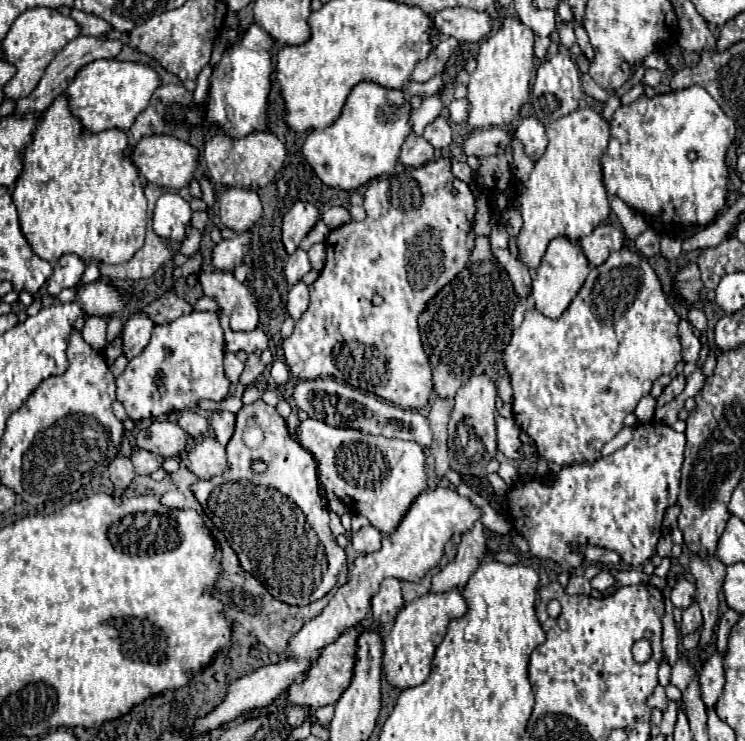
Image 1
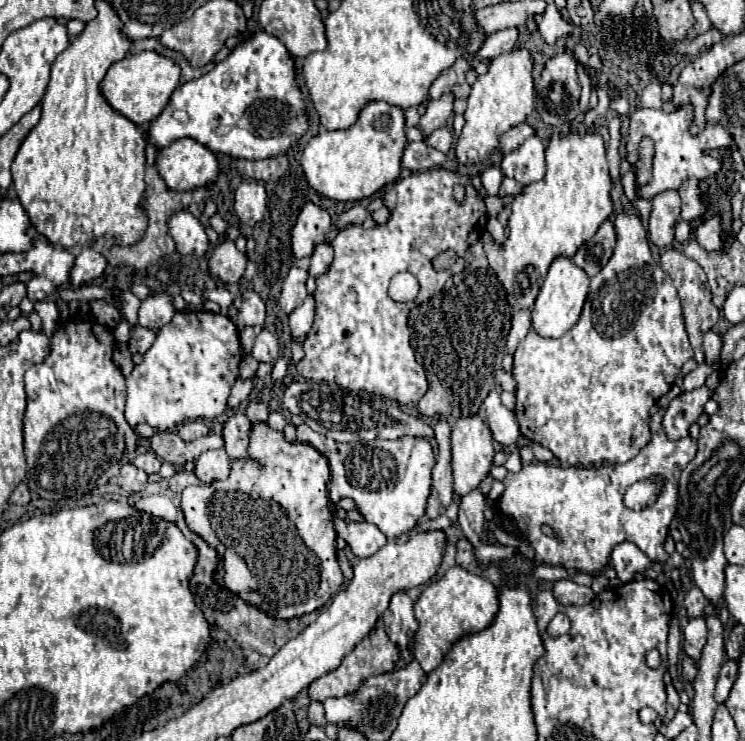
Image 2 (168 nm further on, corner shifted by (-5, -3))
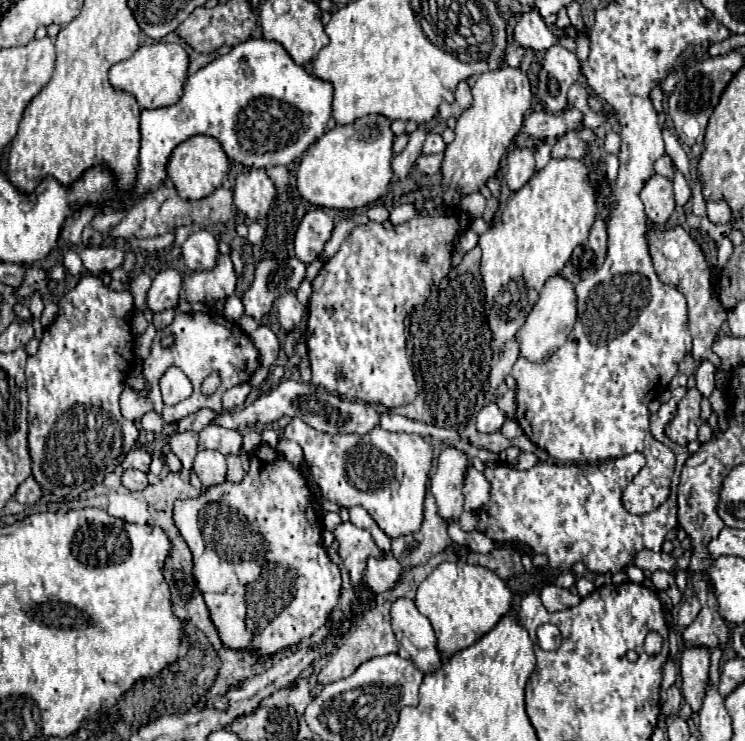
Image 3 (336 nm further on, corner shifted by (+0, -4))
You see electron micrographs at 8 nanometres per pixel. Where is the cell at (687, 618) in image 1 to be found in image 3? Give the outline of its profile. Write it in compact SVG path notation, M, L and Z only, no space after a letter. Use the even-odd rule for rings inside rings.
M686 646L680 656L680 676L682 676L682 694L684 700L692 706L694 712L700 710L704 700L704 690L708 684L708 666L710 652L704 646Z

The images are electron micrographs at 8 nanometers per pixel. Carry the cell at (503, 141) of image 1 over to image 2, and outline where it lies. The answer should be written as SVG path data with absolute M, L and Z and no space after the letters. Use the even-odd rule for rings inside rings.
M519 123L519 125L511 127L511 129L501 137L499 151L509 153L509 151L517 149L521 143L525 143L525 139L529 139L531 135L535 135L535 129L533 129L529 123Z

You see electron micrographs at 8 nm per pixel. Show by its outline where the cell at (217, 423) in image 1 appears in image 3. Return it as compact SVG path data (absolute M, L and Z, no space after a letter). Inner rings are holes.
M248 454L244 456L226 456L226 464L228 464L228 480L232 482L240 482L244 478L244 474L248 472Z

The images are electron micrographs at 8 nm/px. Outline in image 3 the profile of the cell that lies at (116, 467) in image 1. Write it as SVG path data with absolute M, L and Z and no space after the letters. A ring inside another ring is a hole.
M124 470L122 472L122 486L126 486L130 492L140 492L148 486L146 474L140 470Z

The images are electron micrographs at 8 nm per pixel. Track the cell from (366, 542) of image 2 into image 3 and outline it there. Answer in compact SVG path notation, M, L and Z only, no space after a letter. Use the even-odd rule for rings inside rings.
M342 522L334 530L336 542L338 542L338 554L344 562L346 570L350 572L350 580L354 586L362 582L362 570L366 566L368 556L380 556L378 546L374 544L368 530L354 526L352 522Z

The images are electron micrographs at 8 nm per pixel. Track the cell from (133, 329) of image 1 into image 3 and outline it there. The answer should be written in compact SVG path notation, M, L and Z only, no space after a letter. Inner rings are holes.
M160 270L146 294L146 310L152 314L170 310L178 304L182 278L176 270Z

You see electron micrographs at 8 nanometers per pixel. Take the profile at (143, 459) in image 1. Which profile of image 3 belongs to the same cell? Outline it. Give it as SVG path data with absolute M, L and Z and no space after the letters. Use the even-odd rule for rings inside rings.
M132 450L132 452L128 452L128 456L122 462L124 470L136 468L140 472L148 472L148 466L150 466L150 454L146 450Z

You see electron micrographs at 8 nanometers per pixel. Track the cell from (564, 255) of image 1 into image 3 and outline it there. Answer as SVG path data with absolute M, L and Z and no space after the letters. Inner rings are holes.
M560 274L550 276L538 296L538 302L534 304L532 312L528 314L524 326L518 332L518 340L520 340L520 356L532 360L532 362L542 362L544 358L548 358L552 352L556 352L566 336L570 334L570 330L576 324L576 292L574 292L574 284L570 280L564 280Z

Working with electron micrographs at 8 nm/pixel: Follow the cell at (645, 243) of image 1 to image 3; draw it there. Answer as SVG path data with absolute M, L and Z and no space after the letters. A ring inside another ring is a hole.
M656 174L644 184L644 188L640 192L640 198L644 202L648 220L656 226L664 226L674 212L672 182Z

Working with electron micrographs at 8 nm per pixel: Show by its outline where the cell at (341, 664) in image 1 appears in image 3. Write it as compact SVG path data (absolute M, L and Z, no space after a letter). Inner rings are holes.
M390 602L376 604L376 606L372 606L372 608L362 616L362 620L348 632L348 636L344 636L344 640L340 642L340 646L336 648L336 652L332 654L332 658L328 660L328 664L320 670L320 674L318 674L318 684L326 686L326 684L330 684L330 682L348 678L360 664L368 662L370 658L386 656L386 654L396 654L396 652L398 652L398 644L396 644L392 626L390 626Z

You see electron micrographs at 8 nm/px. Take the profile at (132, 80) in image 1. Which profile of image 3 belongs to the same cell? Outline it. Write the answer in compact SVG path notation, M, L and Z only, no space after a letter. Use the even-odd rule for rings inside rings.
M154 42L140 46L132 58L122 60L110 68L110 84L118 92L128 92L140 104L140 110L154 110L174 104L182 96L182 84L186 80L188 54L180 44Z

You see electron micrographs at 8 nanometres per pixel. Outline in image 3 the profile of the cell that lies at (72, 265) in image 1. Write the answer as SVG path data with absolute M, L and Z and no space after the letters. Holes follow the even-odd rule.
M90 246L80 252L80 258L86 272L100 276L104 272L118 268L124 260L124 252L112 246Z

